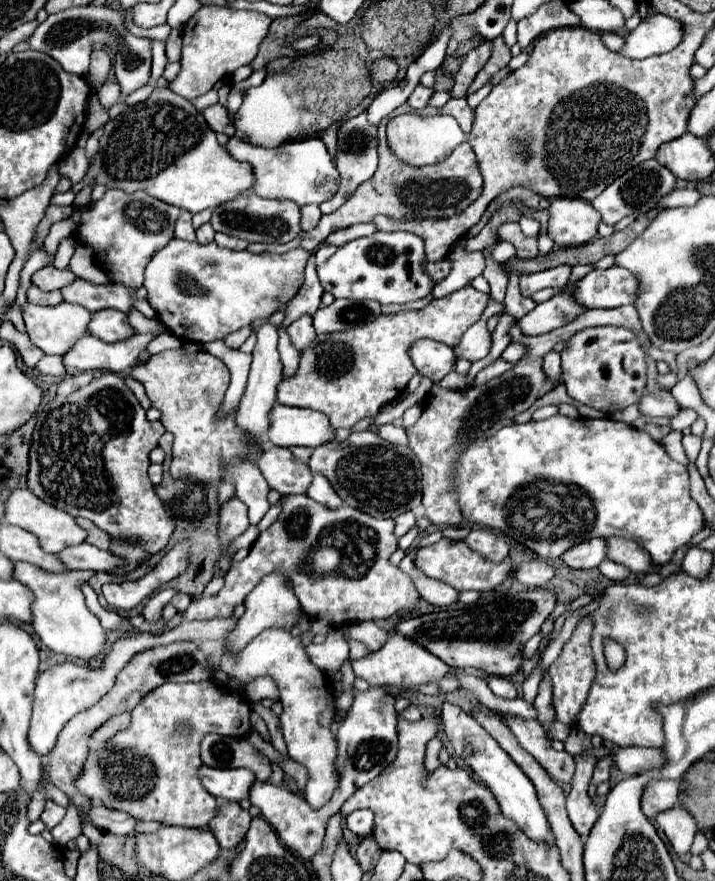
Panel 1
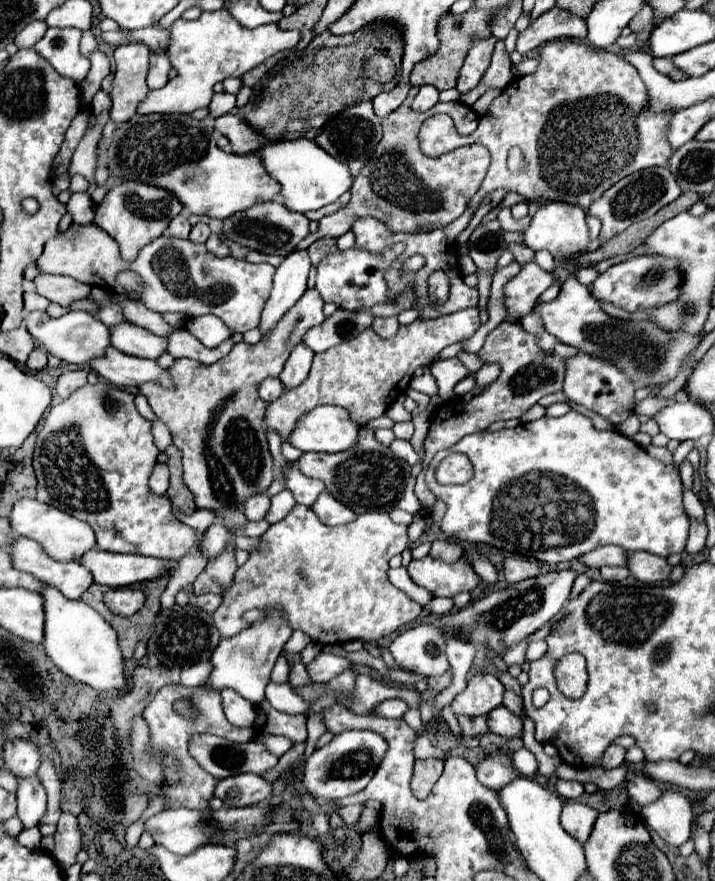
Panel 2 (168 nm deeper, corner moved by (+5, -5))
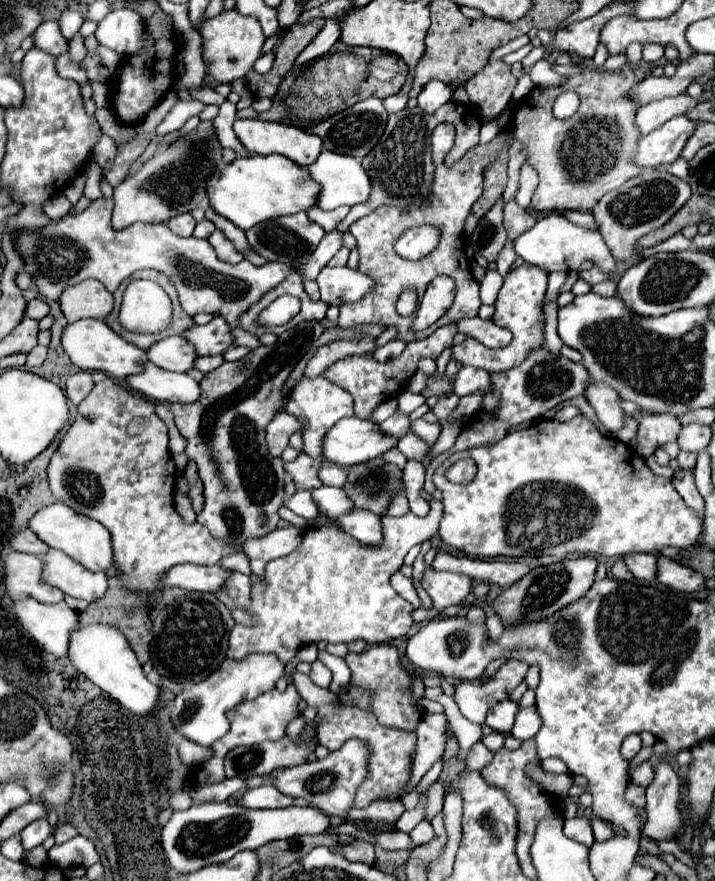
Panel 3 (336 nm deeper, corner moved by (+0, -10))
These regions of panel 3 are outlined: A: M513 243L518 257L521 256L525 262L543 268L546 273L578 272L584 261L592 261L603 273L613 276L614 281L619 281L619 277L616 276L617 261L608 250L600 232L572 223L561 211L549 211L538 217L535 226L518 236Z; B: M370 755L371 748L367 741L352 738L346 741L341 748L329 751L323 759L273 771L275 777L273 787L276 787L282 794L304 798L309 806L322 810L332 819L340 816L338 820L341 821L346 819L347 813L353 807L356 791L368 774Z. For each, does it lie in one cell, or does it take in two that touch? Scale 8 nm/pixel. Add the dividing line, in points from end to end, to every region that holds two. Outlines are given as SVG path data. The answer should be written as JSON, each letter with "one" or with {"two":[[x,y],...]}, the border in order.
{"A":"one","B":"one"}

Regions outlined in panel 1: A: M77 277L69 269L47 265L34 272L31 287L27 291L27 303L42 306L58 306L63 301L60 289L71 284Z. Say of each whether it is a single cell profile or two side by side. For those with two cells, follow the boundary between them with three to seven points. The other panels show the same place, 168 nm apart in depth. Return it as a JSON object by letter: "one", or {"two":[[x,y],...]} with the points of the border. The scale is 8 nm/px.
{"A":{"two":[[31,285],[36,285],[45,290],[59,290]]}}

